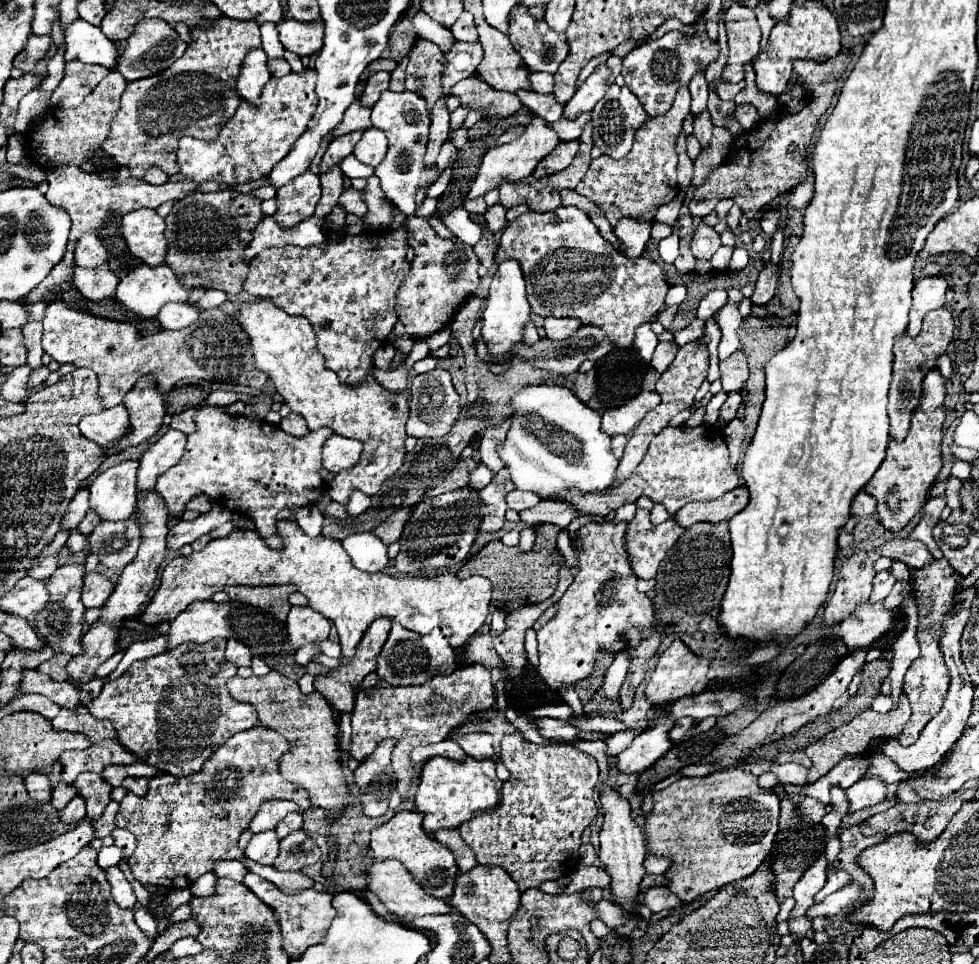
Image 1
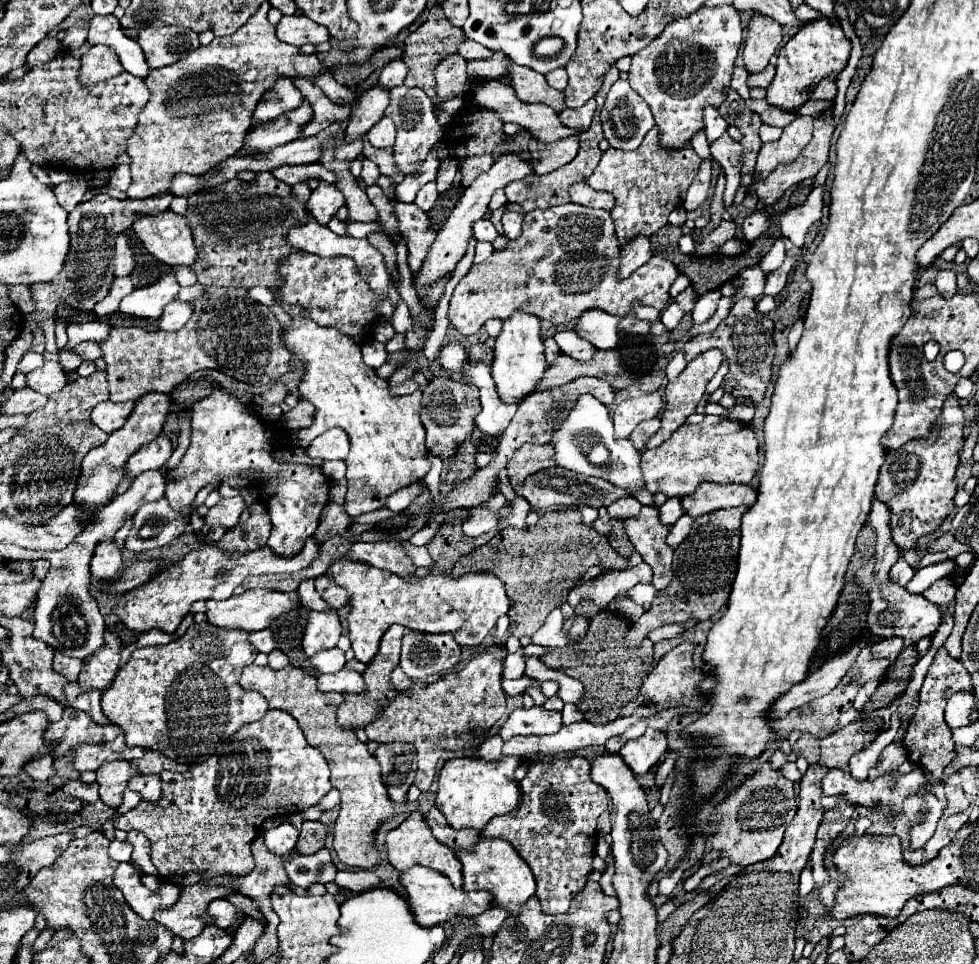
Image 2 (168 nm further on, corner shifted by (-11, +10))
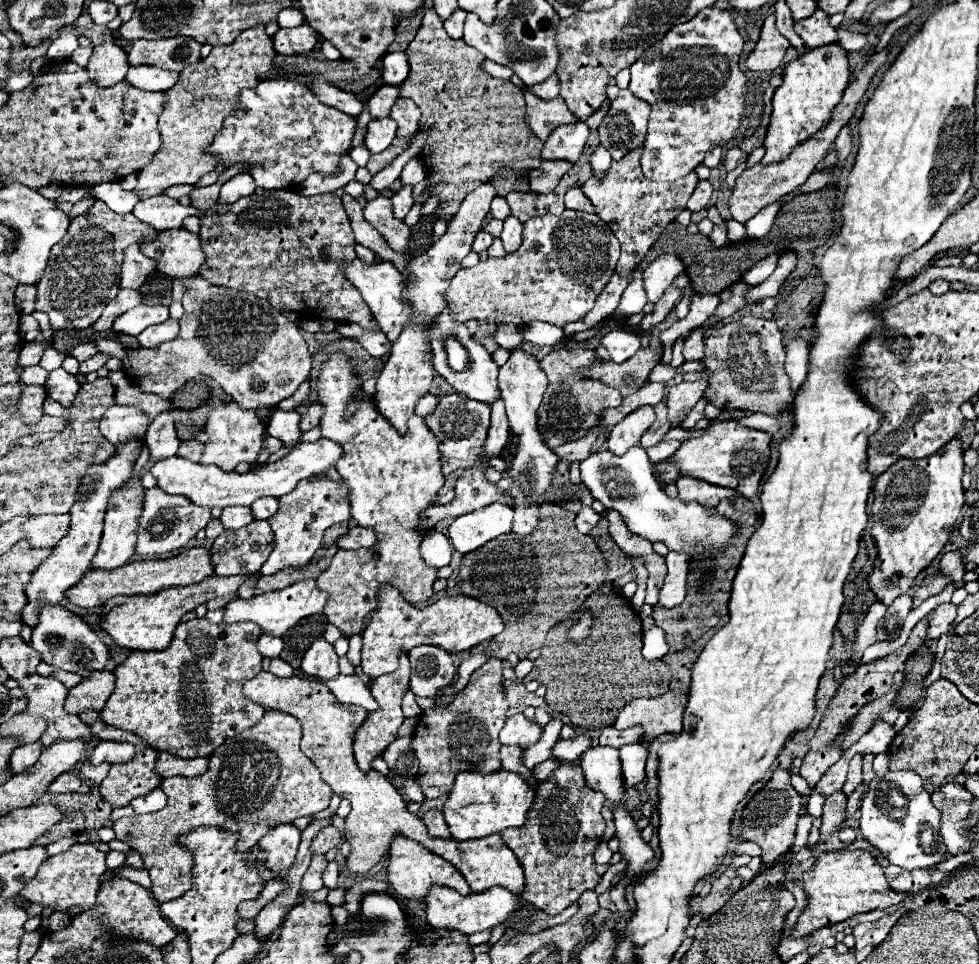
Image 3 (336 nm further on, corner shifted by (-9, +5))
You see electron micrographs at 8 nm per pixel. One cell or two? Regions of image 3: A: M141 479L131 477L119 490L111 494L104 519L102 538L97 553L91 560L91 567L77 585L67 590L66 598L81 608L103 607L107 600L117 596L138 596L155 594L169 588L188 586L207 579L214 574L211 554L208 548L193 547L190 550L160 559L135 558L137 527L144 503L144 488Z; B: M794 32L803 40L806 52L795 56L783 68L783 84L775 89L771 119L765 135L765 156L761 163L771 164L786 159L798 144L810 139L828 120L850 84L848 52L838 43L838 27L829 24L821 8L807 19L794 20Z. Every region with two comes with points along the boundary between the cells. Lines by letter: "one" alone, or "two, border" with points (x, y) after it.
A: two, border (134, 558), (112, 569), (90, 569)
B: two, border (837, 43), (831, 42), (807, 49)

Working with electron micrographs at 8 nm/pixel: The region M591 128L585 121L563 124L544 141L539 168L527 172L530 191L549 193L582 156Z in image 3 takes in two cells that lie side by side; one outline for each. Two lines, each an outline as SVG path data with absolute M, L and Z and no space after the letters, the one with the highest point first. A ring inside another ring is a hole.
M582 120L558 126L551 132L549 139L544 141L542 159L577 162L582 156L589 134L591 128Z
M542 159L539 168L527 172L530 191L536 193L549 193L557 187L562 176L573 167L570 160L545 160Z

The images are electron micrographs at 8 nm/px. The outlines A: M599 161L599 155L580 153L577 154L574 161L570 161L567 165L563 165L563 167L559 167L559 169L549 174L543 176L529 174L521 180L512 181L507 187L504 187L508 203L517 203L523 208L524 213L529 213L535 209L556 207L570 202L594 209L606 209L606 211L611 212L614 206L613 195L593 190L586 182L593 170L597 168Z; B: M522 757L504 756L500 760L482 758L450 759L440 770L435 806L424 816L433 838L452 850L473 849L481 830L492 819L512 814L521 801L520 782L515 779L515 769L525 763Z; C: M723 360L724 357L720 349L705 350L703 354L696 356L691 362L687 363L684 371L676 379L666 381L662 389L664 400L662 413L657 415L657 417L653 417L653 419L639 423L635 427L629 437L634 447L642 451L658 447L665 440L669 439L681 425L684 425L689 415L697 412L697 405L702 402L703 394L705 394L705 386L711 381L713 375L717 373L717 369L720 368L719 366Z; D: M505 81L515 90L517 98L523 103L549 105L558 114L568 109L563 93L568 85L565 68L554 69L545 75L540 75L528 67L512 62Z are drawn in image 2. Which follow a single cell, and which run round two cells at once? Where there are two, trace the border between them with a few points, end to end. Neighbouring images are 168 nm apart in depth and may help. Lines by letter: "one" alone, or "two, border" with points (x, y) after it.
A: two, border (585, 182), (574, 182), (567, 189), (571, 201)
B: two, border (436, 805), (436, 808), (454, 829), (469, 828), (479, 832)
C: two, border (660, 415), (660, 426), (646, 441), (645, 448)
D: two, border (545, 75), (544, 79), (546, 82), (562, 92)

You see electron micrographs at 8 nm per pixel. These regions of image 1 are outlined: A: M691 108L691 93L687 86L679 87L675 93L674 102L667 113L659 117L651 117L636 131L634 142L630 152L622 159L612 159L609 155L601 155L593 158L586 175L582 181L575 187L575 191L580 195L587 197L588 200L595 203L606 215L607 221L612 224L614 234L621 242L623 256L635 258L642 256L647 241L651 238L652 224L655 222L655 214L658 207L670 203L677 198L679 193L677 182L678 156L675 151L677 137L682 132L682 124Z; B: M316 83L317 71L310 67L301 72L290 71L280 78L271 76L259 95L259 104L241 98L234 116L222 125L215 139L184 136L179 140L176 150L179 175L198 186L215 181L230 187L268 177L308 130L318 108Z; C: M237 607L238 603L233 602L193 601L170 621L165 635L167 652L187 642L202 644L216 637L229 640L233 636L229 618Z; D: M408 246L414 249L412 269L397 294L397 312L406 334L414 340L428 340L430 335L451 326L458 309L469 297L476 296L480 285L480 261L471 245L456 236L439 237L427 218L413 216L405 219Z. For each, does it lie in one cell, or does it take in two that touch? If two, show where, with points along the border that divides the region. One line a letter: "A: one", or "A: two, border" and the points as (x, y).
A: two, border (652, 222), (633, 216), (623, 216), (613, 228)
B: one
C: one
D: one

